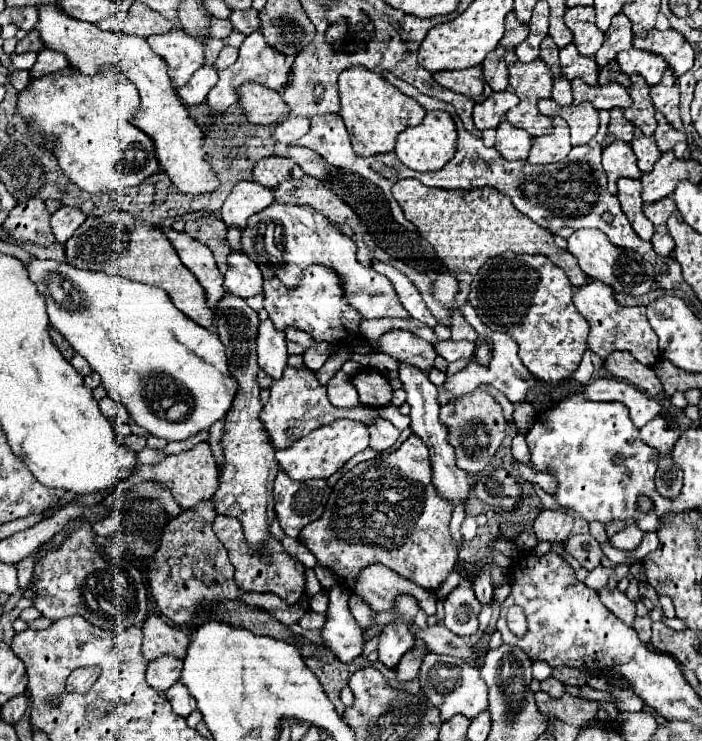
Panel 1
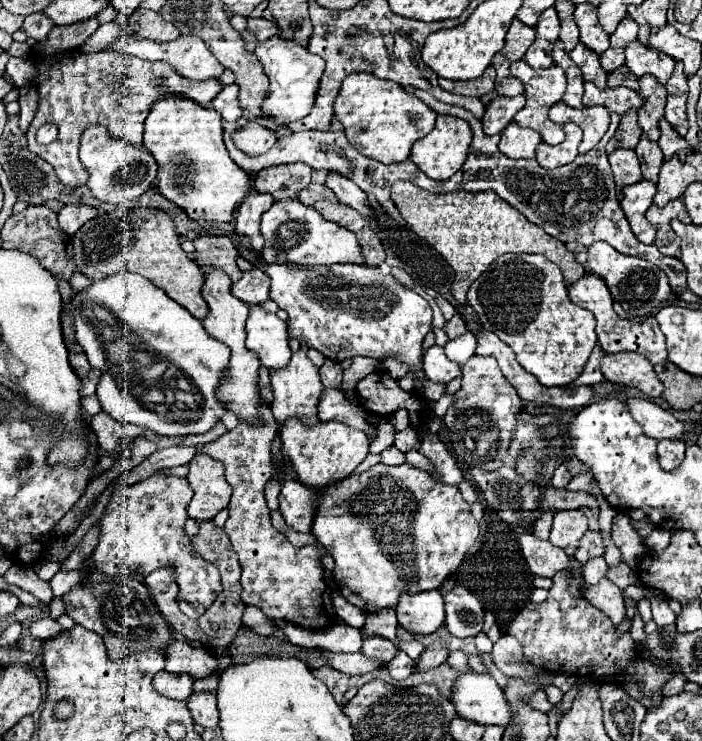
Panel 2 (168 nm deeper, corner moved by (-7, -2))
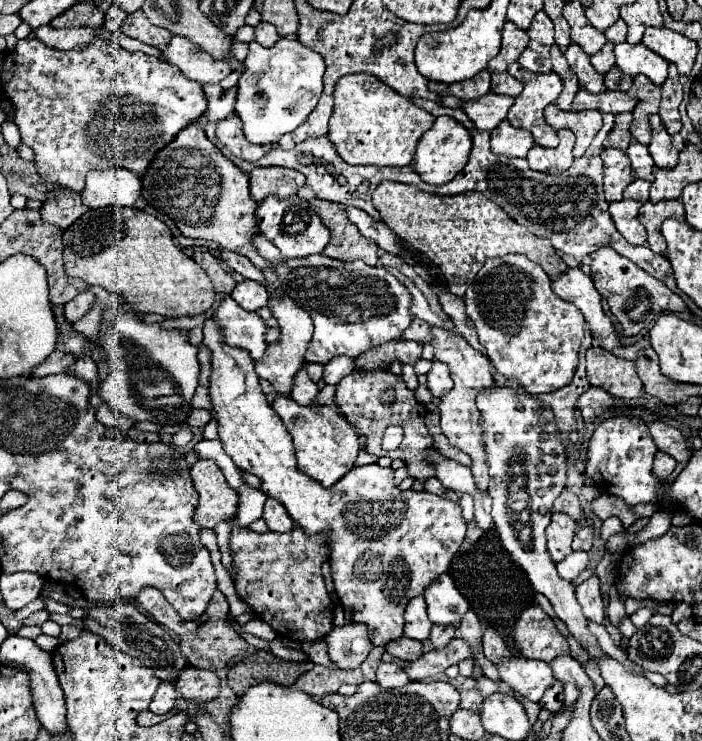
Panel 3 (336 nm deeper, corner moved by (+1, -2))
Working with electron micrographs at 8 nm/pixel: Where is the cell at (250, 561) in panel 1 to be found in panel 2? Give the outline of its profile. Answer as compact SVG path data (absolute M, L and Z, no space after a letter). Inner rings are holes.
M261 402L259 414L261 424L239 422L239 426L235 426L231 432L225 432L215 442L199 444L197 450L223 462L227 482L233 488L225 532L239 556L245 604L261 608L269 618L287 620L309 630L325 630L337 622L331 594L323 580L321 568L321 556L325 554L325 548L321 544L295 548L271 524L263 492L267 480L271 478L269 444L273 434L277 434L279 424L271 414L269 404Z

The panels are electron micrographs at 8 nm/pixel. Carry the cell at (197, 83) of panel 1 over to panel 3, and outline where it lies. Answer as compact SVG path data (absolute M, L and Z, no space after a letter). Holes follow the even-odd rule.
M97 36L91 44L67 52L49 48L39 38L19 40L13 50L5 52L1 88L15 106L13 122L21 132L23 144L35 152L39 176L75 192L85 188L89 170L125 168L143 176L171 136L177 136L207 108L201 84L185 78L177 66L145 52L127 52L113 38L105 36Z

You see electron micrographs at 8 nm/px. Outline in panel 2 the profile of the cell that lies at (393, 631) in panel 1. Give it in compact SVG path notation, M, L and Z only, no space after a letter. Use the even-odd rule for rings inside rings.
M399 650L397 656L387 664L387 670L395 680L407 678L413 672L413 668L415 668L415 660L411 660L403 650Z

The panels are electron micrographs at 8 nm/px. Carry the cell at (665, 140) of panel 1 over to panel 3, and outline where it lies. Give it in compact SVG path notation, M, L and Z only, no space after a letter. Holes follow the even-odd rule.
M651 114L649 122L651 122L651 128L653 128L653 138L651 138L651 144L649 144L649 152L655 160L655 166L673 168L679 162L679 152L671 144L671 136L667 134L659 114Z

